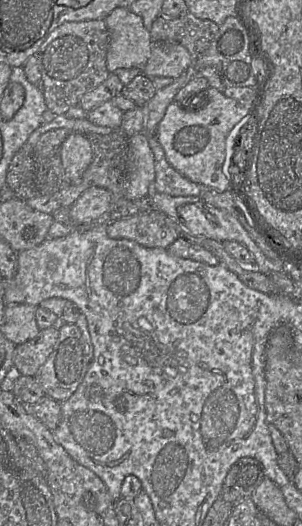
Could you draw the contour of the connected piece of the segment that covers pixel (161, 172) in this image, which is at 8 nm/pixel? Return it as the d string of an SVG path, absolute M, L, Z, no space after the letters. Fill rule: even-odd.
M147 134L155 161L155 181L153 191L171 196L200 197L205 189L212 189L197 184L178 172L167 160L165 152L156 135Z

